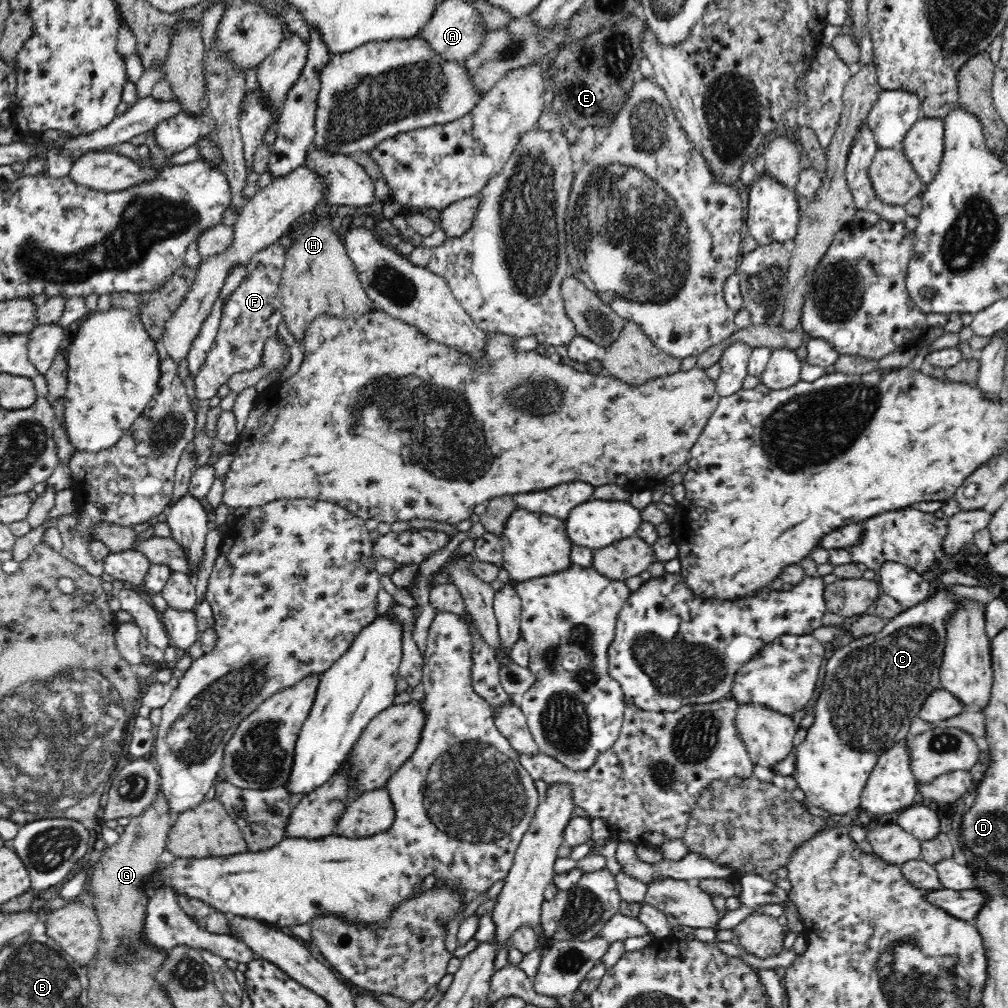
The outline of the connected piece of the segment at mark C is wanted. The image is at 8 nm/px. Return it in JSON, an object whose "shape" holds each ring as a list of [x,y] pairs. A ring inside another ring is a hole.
{"shape":[[[944,589],[920,605],[889,619],[880,632],[854,638],[850,644],[834,652],[826,664],[822,691],[814,708],[813,725],[807,730],[805,741],[793,749],[794,772],[791,776],[806,796],[804,803],[833,815],[861,808],[862,791],[881,753],[910,736],[908,728],[912,718],[918,716],[924,700],[936,688],[942,687],[939,671],[946,642],[944,620],[954,612],[954,608],[958,608],[958,604],[958,600]]]}

